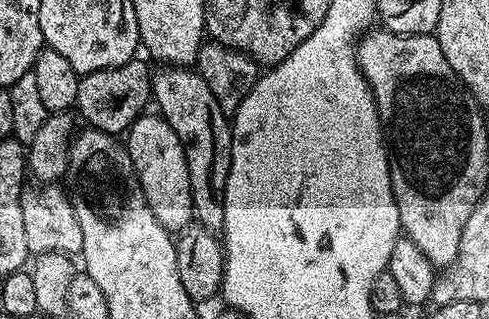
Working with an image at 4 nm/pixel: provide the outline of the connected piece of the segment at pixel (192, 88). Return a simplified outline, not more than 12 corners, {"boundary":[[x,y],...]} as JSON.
{"boundary":[[189,67],[153,73],[185,147],[195,217],[221,229],[230,118]]}

